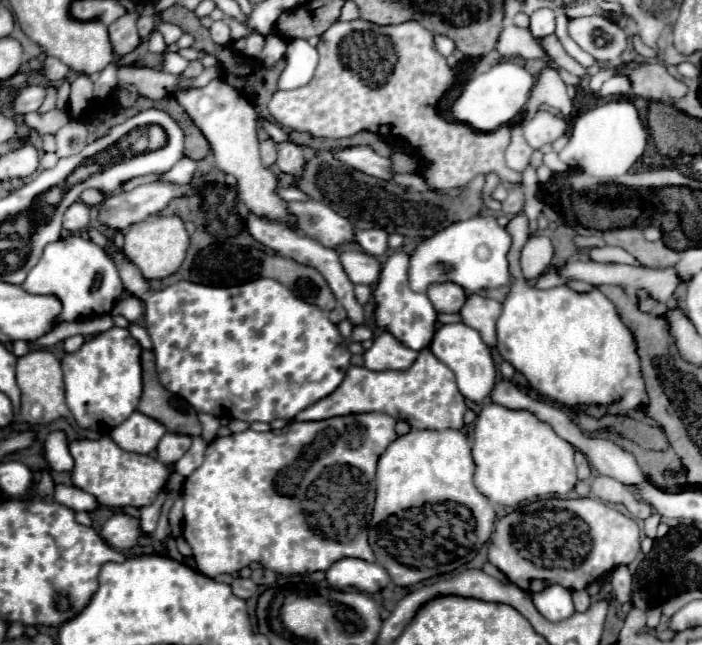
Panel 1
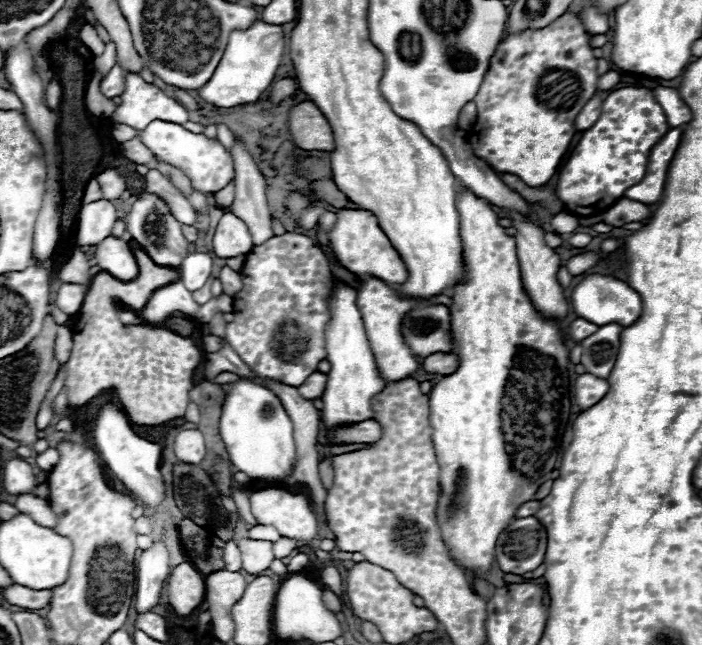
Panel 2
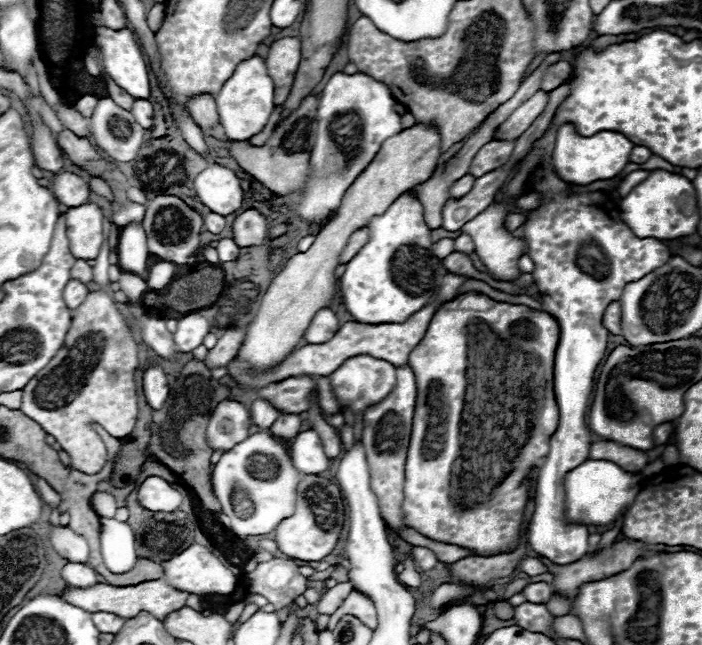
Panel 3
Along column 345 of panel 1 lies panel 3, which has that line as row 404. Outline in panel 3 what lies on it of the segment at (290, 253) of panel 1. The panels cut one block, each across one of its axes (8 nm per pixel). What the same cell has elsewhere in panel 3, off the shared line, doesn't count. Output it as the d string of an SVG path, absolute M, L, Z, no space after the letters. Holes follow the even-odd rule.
M306 376L286 378L282 382L272 382L258 390L258 398L270 402L280 414L302 414L308 410L308 398L314 386L308 384Z

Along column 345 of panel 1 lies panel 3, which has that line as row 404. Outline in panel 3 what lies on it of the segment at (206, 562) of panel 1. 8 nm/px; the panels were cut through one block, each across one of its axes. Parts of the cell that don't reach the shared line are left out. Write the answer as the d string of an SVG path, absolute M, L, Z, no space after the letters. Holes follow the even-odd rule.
M468 292L468 294L462 294L446 304L442 304L430 324L428 324L428 330L424 334L424 338L420 340L420 344L410 352L410 368L414 370L414 376L416 376L416 386L418 386L418 394L416 394L416 408L414 408L414 424L412 424L412 436L410 436L410 444L408 444L408 456L406 456L406 466L404 466L404 500L402 500L402 512L406 514L404 516L404 524L418 530L422 536L434 540L434 542L442 542L442 544L452 544L452 546L460 546L460 548L466 548L474 554L482 554L482 556L494 556L494 554L504 554L508 552L510 548L516 546L516 540L518 540L518 530L520 530L520 524L522 524L522 514L524 514L524 508L528 504L528 490L532 486L532 480L534 480L534 468L538 464L540 458L544 458L548 454L548 440L550 436L556 432L558 428L558 420L560 420L560 410L558 410L558 402L556 402L556 396L554 396L554 352L556 352L556 346L558 346L558 340L560 340L560 328L558 328L558 322L554 316L550 316L548 312L542 312L542 310L532 310L528 306L522 306L522 304L508 304L508 302L496 302L484 294L474 294L474 292Z

